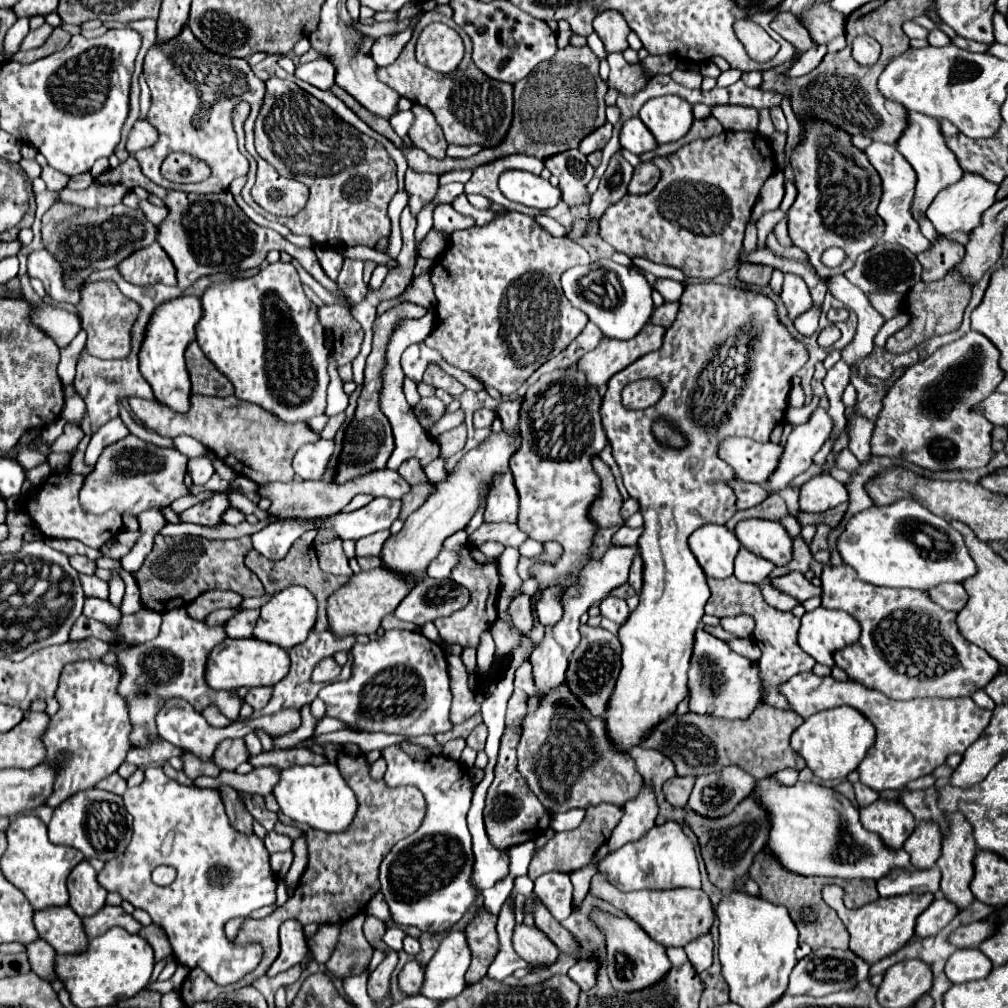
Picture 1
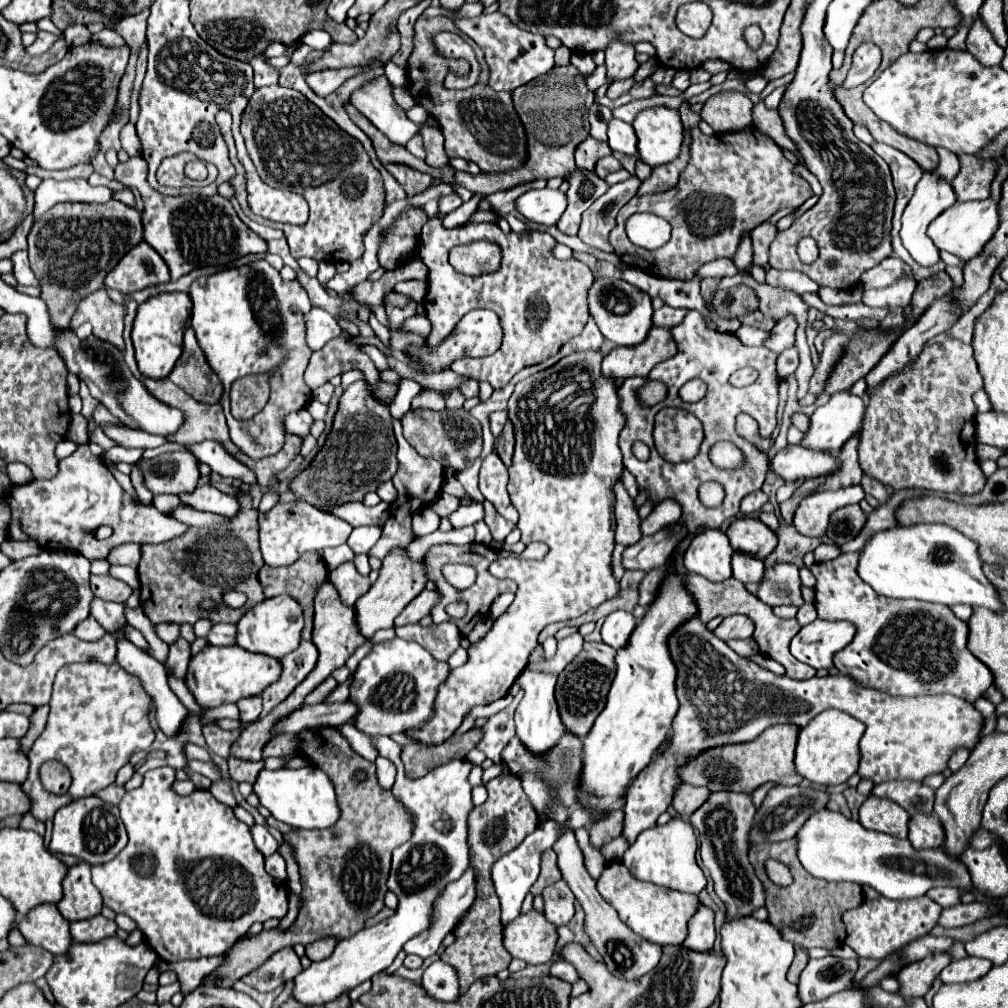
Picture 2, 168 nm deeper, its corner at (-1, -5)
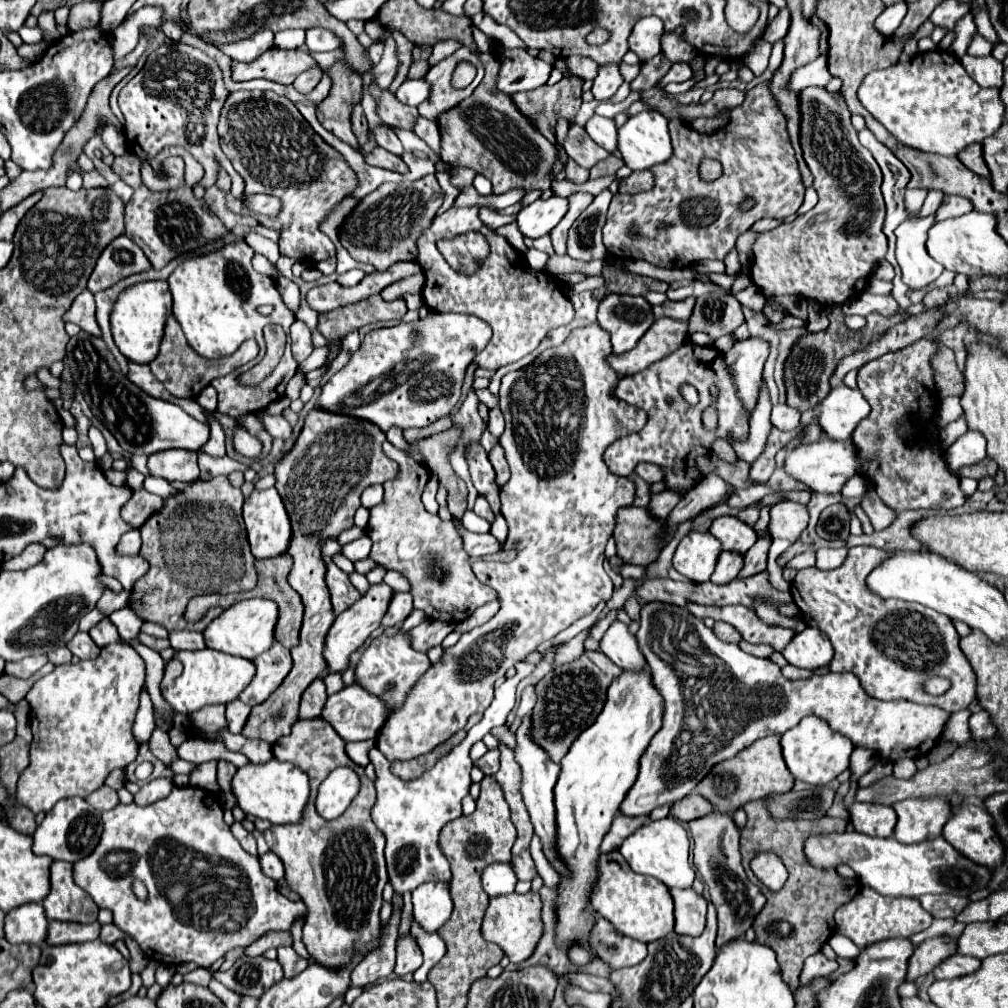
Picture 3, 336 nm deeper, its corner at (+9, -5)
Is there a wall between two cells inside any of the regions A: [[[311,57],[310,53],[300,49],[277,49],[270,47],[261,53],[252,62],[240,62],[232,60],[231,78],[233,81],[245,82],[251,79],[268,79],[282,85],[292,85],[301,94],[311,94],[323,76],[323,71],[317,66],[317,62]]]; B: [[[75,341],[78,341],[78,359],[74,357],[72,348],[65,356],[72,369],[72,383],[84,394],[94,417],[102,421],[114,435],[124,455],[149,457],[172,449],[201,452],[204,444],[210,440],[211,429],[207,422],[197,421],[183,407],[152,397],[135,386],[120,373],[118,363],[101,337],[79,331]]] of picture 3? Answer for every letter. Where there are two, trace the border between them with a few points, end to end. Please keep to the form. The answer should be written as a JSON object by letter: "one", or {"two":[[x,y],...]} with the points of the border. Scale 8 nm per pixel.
{"A":{"two":[[316,66],[303,70],[292,83]]},"B":"one"}

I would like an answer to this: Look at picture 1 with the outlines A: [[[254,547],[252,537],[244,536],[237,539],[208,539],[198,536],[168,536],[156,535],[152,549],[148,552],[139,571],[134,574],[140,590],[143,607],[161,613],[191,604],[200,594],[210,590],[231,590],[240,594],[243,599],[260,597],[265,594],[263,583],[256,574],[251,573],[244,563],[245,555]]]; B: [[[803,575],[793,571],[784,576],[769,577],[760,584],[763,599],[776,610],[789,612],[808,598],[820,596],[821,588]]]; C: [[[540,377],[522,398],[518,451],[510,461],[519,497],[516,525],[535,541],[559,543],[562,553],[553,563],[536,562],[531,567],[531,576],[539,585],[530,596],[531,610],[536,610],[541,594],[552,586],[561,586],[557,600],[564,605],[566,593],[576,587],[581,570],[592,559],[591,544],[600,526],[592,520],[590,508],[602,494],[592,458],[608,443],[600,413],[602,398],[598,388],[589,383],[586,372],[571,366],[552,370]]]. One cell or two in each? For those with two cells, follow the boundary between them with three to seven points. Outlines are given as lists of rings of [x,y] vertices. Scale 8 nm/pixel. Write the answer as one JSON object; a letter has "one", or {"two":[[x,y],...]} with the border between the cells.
{"A":"one","B":{"two":[[767,580],[780,592],[792,596],[800,602]]},"C":"one"}

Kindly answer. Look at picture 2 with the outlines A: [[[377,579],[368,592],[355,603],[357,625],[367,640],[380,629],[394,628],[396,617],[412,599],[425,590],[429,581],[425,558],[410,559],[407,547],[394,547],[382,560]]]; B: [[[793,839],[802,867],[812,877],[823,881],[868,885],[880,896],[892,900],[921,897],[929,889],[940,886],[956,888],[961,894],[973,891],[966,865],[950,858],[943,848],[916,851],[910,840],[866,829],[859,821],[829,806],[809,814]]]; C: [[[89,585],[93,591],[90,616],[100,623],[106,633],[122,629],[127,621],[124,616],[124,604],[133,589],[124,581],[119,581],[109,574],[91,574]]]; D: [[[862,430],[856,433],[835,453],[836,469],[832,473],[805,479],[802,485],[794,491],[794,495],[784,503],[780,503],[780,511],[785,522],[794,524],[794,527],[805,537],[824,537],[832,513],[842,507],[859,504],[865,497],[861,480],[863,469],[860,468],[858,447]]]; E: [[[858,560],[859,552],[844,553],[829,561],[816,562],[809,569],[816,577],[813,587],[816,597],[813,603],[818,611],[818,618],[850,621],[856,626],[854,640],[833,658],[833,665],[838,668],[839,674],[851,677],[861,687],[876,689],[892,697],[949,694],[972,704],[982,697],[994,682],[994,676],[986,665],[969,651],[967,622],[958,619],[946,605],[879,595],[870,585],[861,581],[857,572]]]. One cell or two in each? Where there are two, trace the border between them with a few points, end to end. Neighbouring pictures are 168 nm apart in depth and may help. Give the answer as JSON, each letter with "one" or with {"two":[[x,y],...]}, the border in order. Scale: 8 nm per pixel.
{"A":"one","B":"one","C":{"two":[[93,596],[99,596],[106,600],[114,600],[123,604]]},"D":{"two":[[860,484],[850,484],[836,489],[815,490],[799,503],[793,513],[793,521]]},"E":"one"}

